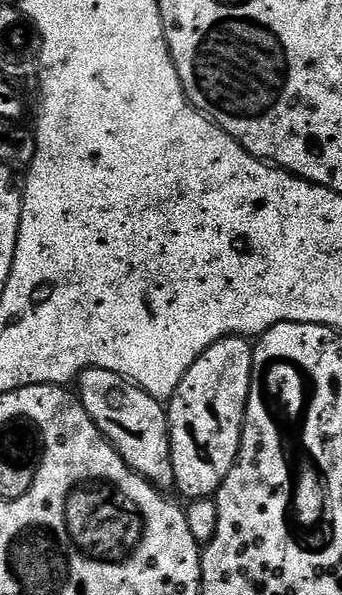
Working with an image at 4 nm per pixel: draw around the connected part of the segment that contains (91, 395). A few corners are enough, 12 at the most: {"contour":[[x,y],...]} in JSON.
{"contour":[[105,368],[79,403],[146,482],[175,490],[167,411]]}

